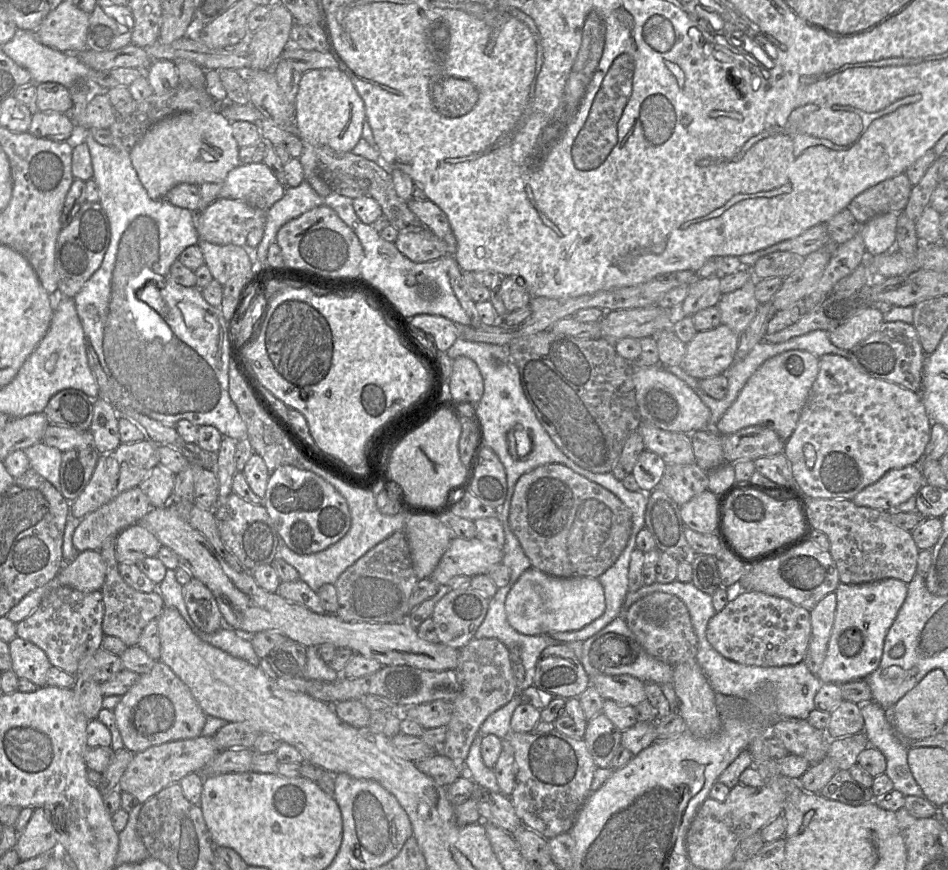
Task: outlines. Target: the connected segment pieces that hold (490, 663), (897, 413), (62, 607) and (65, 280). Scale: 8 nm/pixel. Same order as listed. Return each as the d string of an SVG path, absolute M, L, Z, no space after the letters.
M472 638L459 650L458 665L455 669L461 685L461 693L452 703L452 717L446 726L444 743L438 753L464 764L473 740L485 719L508 703L517 692L509 649L496 638Z
M827 354L819 357L818 376L797 427L785 443L784 454L798 488L805 496L852 500L889 470L913 464L920 466L930 441L932 423L919 393L870 377L858 370L848 358Z
M58 586L49 591L38 607L16 624L16 635L41 648L52 666L76 675L78 664L101 646L104 636L103 597L100 590L85 593L68 586Z
M86 201L59 233L55 248L58 291L73 298L100 267L110 243L110 223L99 202Z

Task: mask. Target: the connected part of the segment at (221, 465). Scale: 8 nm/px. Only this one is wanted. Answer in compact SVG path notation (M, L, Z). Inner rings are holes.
M223 437L217 454L216 475L219 482L218 500L223 503L224 500L233 493L232 481L237 471L235 466L235 451L237 440L230 437Z

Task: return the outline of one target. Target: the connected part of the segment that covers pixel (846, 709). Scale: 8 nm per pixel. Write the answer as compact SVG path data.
M843 700L840 705L830 713L826 731L831 739L838 739L862 732L863 727L864 718L860 705Z

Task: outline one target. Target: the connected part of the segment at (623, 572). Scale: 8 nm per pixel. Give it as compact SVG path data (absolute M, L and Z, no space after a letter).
M630 536L630 543L626 548L625 554L623 550L616 562L597 578L603 587L605 597L605 611L600 617L579 630L554 632L547 635L564 643L583 642L619 616L628 593L629 563L631 553L635 548L636 536Z

